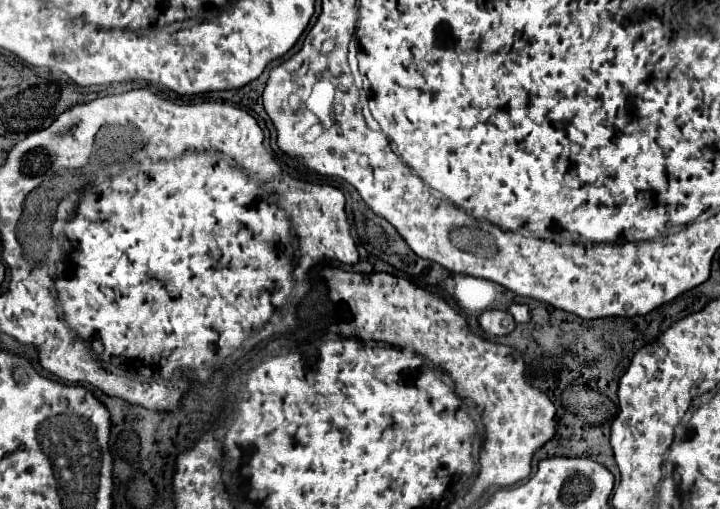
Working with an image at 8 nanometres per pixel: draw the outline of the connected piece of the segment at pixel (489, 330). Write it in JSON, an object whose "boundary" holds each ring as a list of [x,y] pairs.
{"boundary":[[[496,309],[484,311],[484,313],[478,317],[478,325],[480,325],[480,329],[482,329],[486,335],[494,335],[494,337],[508,335],[508,333],[512,333],[512,329],[516,327],[514,319],[510,319],[510,315],[508,315],[506,311],[496,311]]]}

